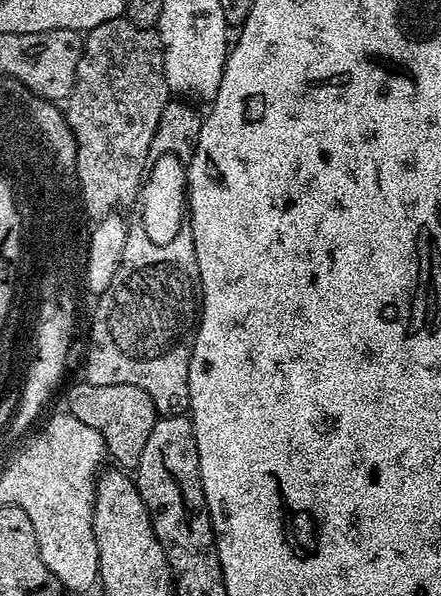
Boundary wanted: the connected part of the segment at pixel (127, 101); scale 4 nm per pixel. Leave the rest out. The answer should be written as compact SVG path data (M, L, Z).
M119 18L108 22L100 22L100 26L96 26L91 32L85 33L82 41L80 62L76 66L76 78L70 95L65 101L64 111L68 126L76 138L76 174L78 175L80 204L82 208L83 206L86 207L94 215L94 218L101 218L113 213L115 210L122 210L125 204L132 203L133 205L139 199L140 189L148 172L148 161L152 156L150 151L152 138L156 134L156 126L160 126L160 114L164 114L164 106L169 104L171 99L172 93L169 86L166 85L166 79L162 73L162 43L155 29L132 26L132 22Z

